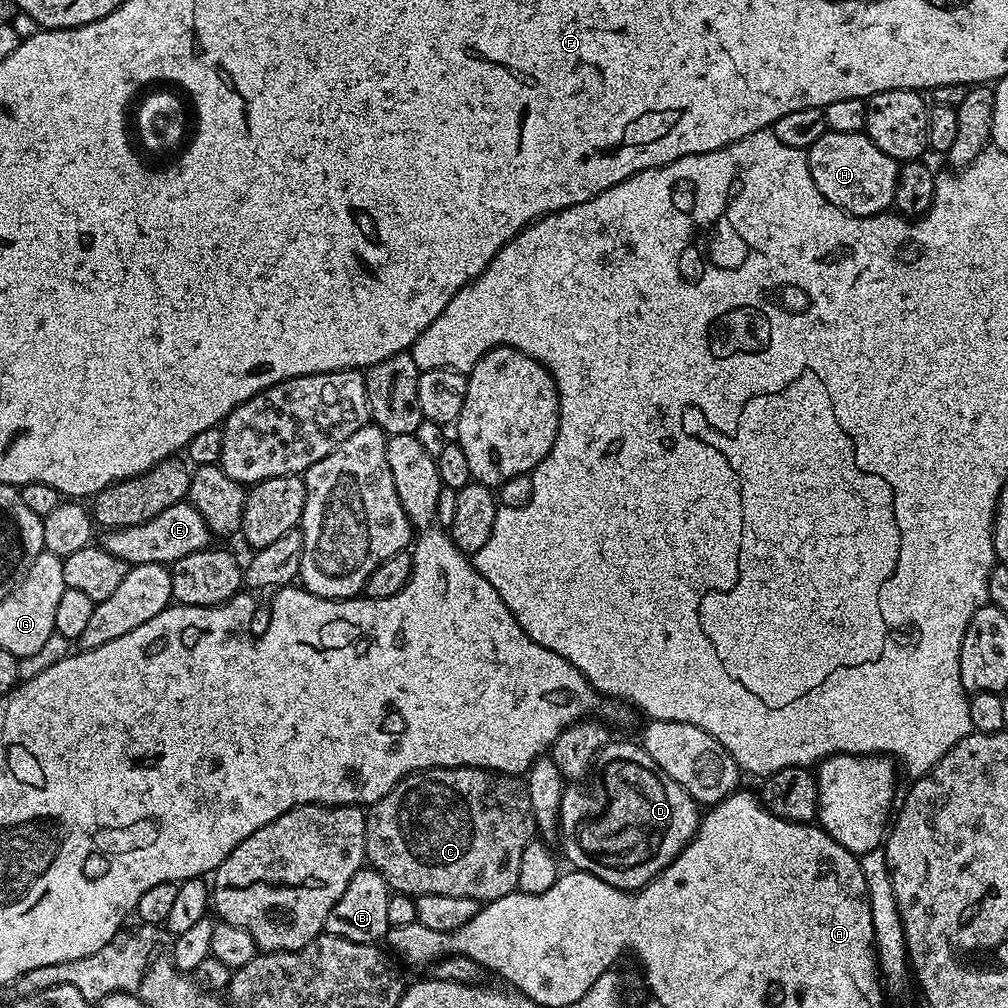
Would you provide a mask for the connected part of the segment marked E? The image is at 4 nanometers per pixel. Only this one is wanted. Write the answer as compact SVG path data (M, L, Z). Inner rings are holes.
M187 499L180 500L174 506L166 506L162 514L150 518L146 522L138 522L138 526L126 526L125 528L113 528L103 533L104 537L99 537L99 547L106 549L114 558L122 558L129 566L133 564L163 564L171 566L178 562L178 558L186 558L186 554L194 554L198 550L209 547L213 543L214 537L211 530L206 526L202 514L194 510L194 506L188 503Z

